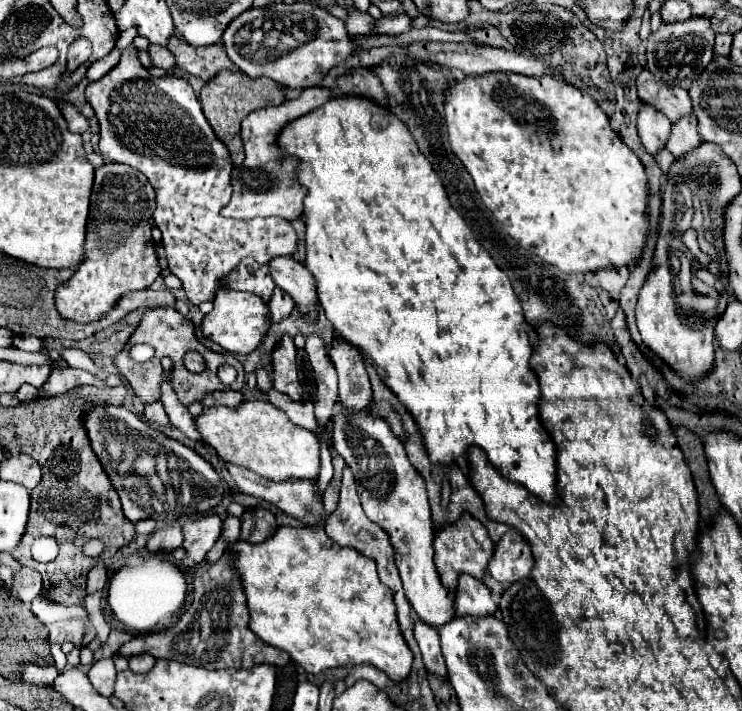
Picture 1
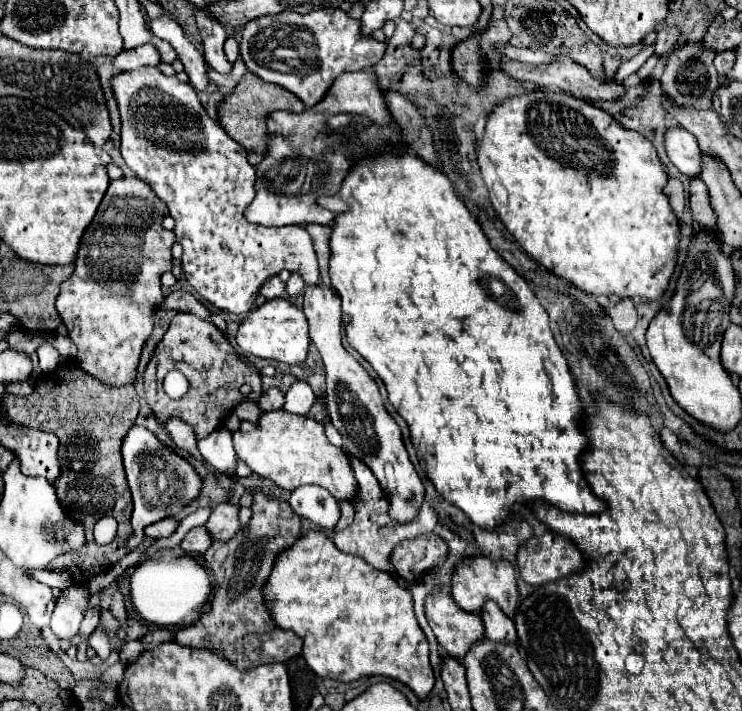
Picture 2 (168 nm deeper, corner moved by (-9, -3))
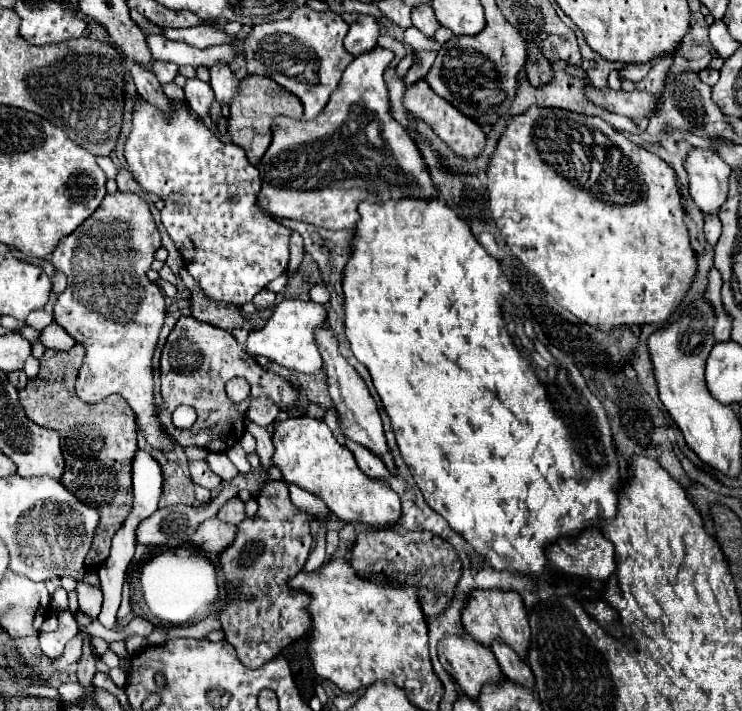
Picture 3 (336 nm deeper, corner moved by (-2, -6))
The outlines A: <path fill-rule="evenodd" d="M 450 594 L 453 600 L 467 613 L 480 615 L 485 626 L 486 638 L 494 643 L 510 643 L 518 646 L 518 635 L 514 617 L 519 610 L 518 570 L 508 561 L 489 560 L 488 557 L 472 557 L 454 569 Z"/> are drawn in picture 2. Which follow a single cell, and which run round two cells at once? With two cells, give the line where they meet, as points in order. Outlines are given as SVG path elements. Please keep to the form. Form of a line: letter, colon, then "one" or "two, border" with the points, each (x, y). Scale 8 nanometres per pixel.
A: two, border (480, 615), (481, 608), (488, 601), (493, 601), (513, 620)

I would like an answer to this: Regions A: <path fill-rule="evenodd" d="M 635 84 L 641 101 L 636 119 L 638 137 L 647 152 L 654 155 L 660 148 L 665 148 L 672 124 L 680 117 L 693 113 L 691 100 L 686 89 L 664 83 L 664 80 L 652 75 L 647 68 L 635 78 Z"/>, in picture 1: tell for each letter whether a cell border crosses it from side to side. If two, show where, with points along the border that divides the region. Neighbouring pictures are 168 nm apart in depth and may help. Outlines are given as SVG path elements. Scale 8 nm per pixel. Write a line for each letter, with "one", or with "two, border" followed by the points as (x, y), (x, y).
A: two, border (641, 101), (649, 103), (673, 122)

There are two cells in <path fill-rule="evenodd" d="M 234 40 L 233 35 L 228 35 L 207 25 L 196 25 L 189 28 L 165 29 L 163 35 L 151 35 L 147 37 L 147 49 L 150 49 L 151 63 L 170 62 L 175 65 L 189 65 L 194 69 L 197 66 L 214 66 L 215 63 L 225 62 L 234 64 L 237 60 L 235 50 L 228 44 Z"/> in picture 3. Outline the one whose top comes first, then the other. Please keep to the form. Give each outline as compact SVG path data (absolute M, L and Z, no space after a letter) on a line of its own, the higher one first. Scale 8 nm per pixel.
M196 25L189 28L165 29L163 35L173 41L183 42L187 46L205 49L214 45L229 44L234 40L233 35L228 35L207 25Z
M151 35L147 37L146 43L147 49L150 49L151 63L165 61L175 65L193 66L196 69L197 66L209 67L219 62L232 65L232 60L237 60L235 50L228 44L199 49L181 41L170 40L164 35Z

